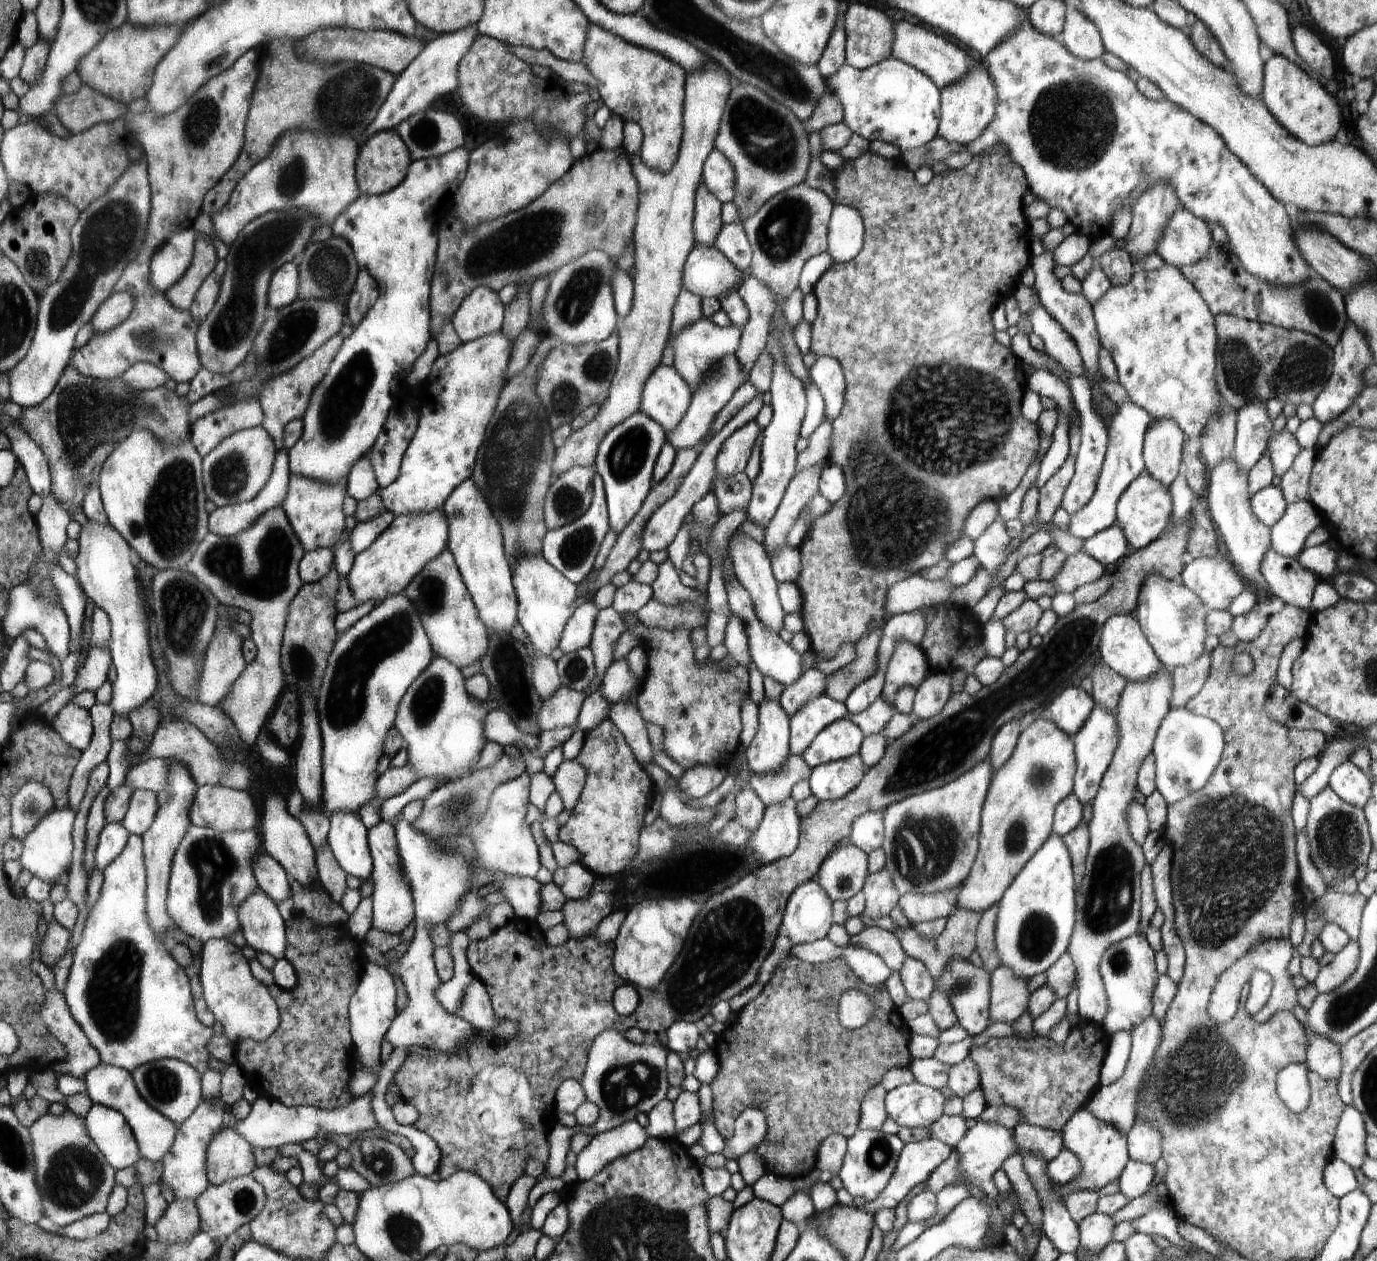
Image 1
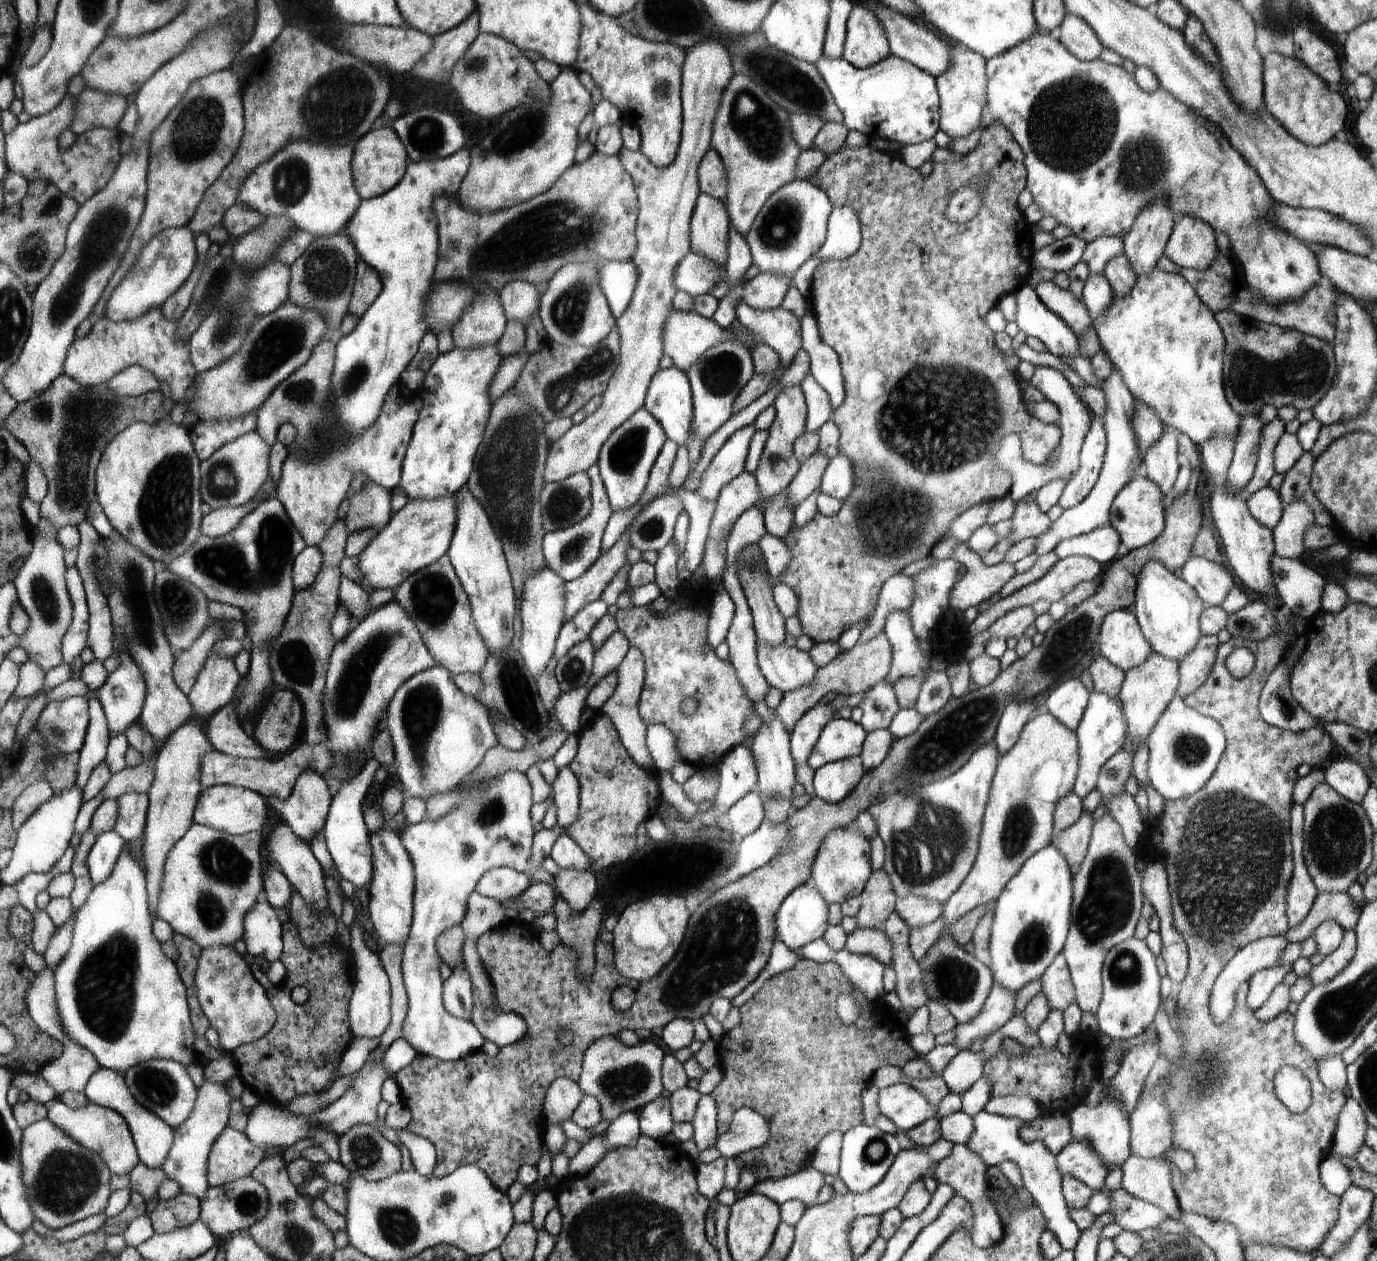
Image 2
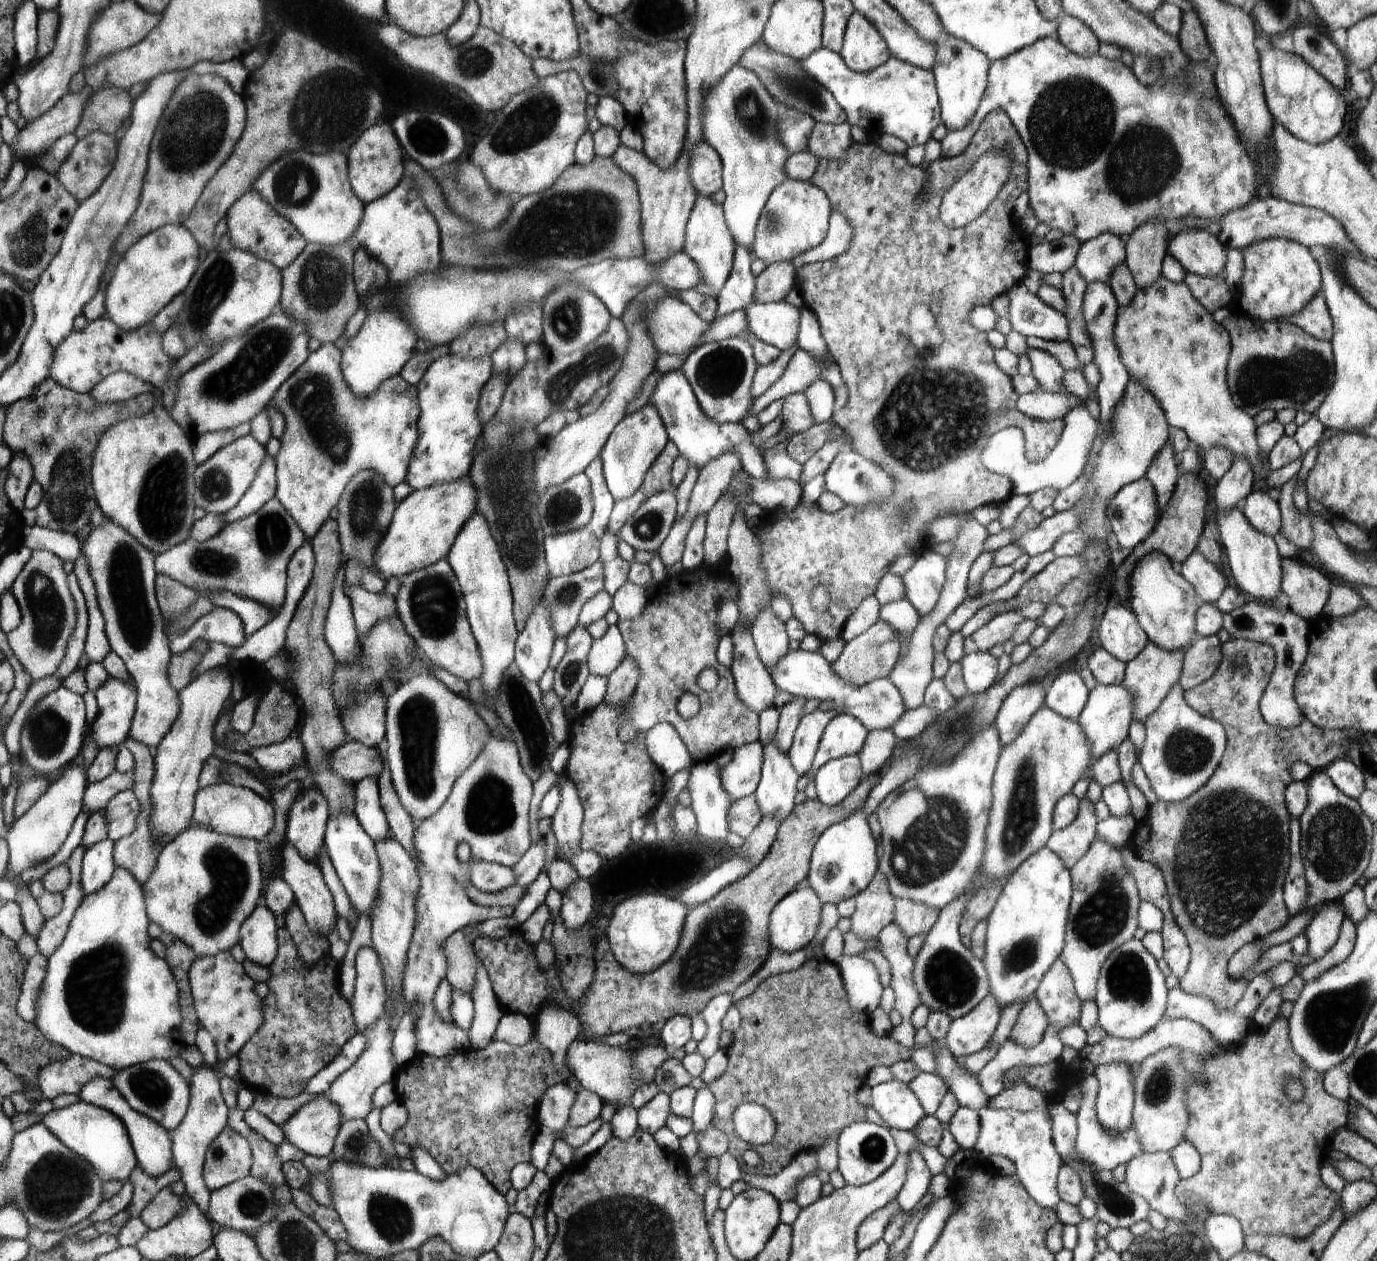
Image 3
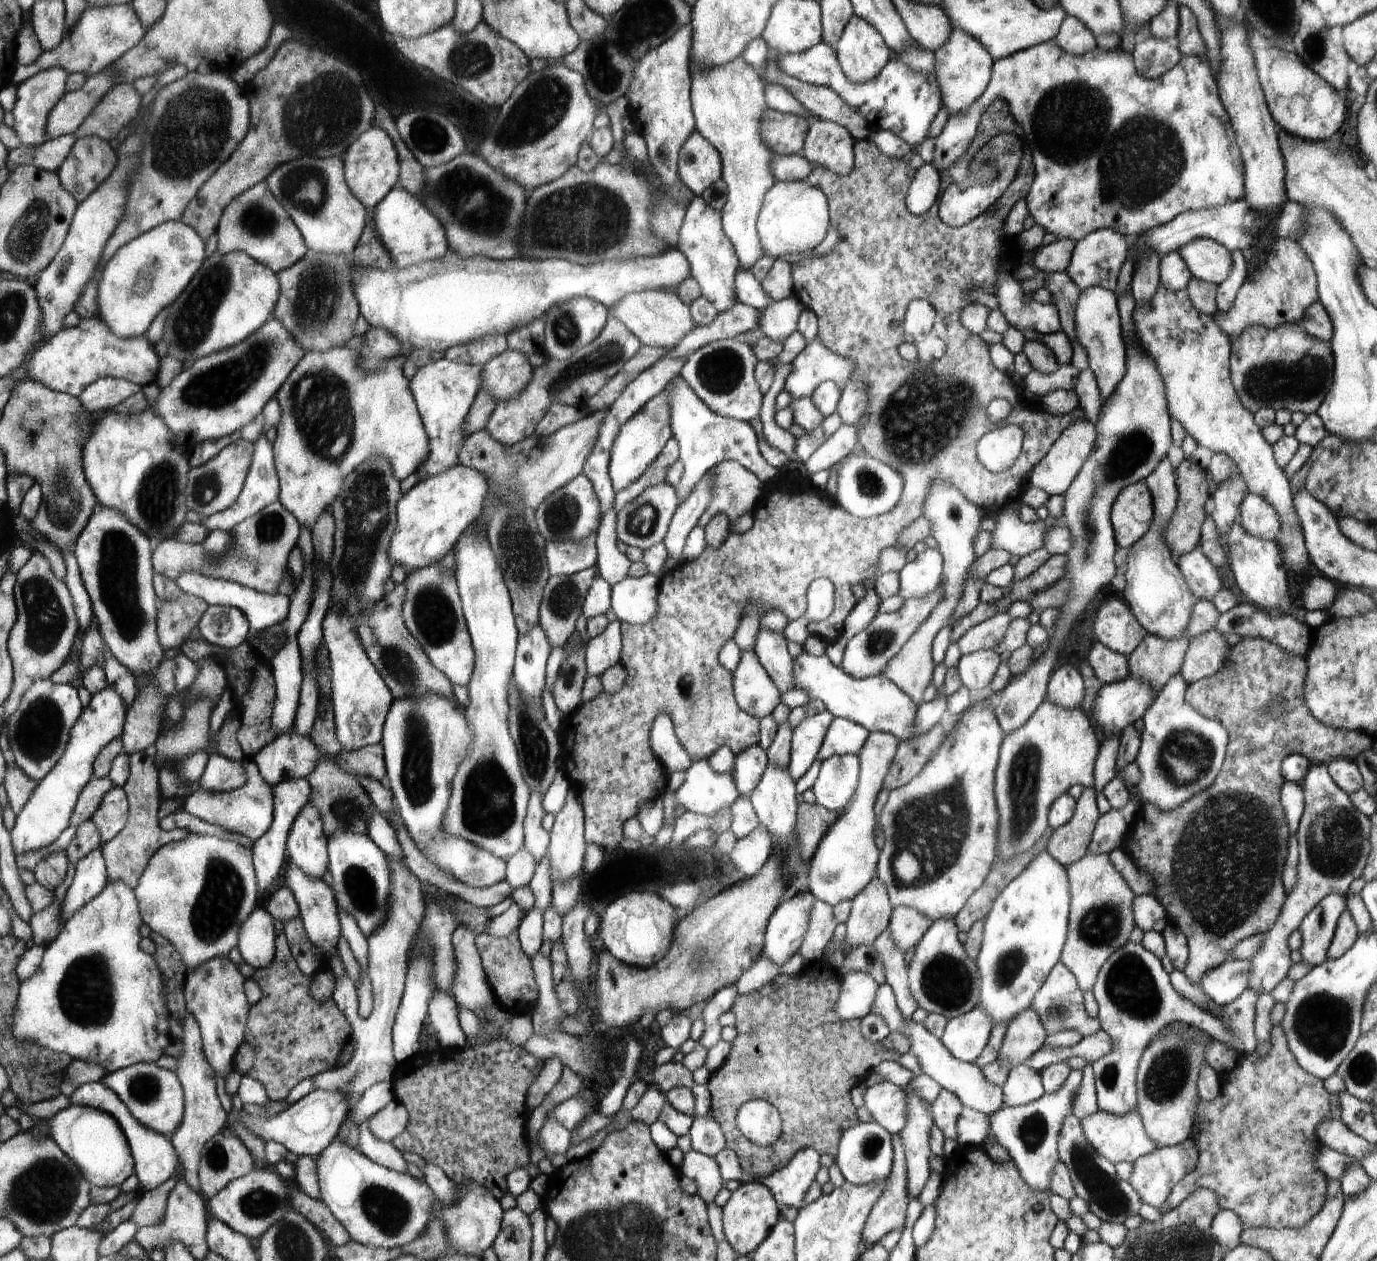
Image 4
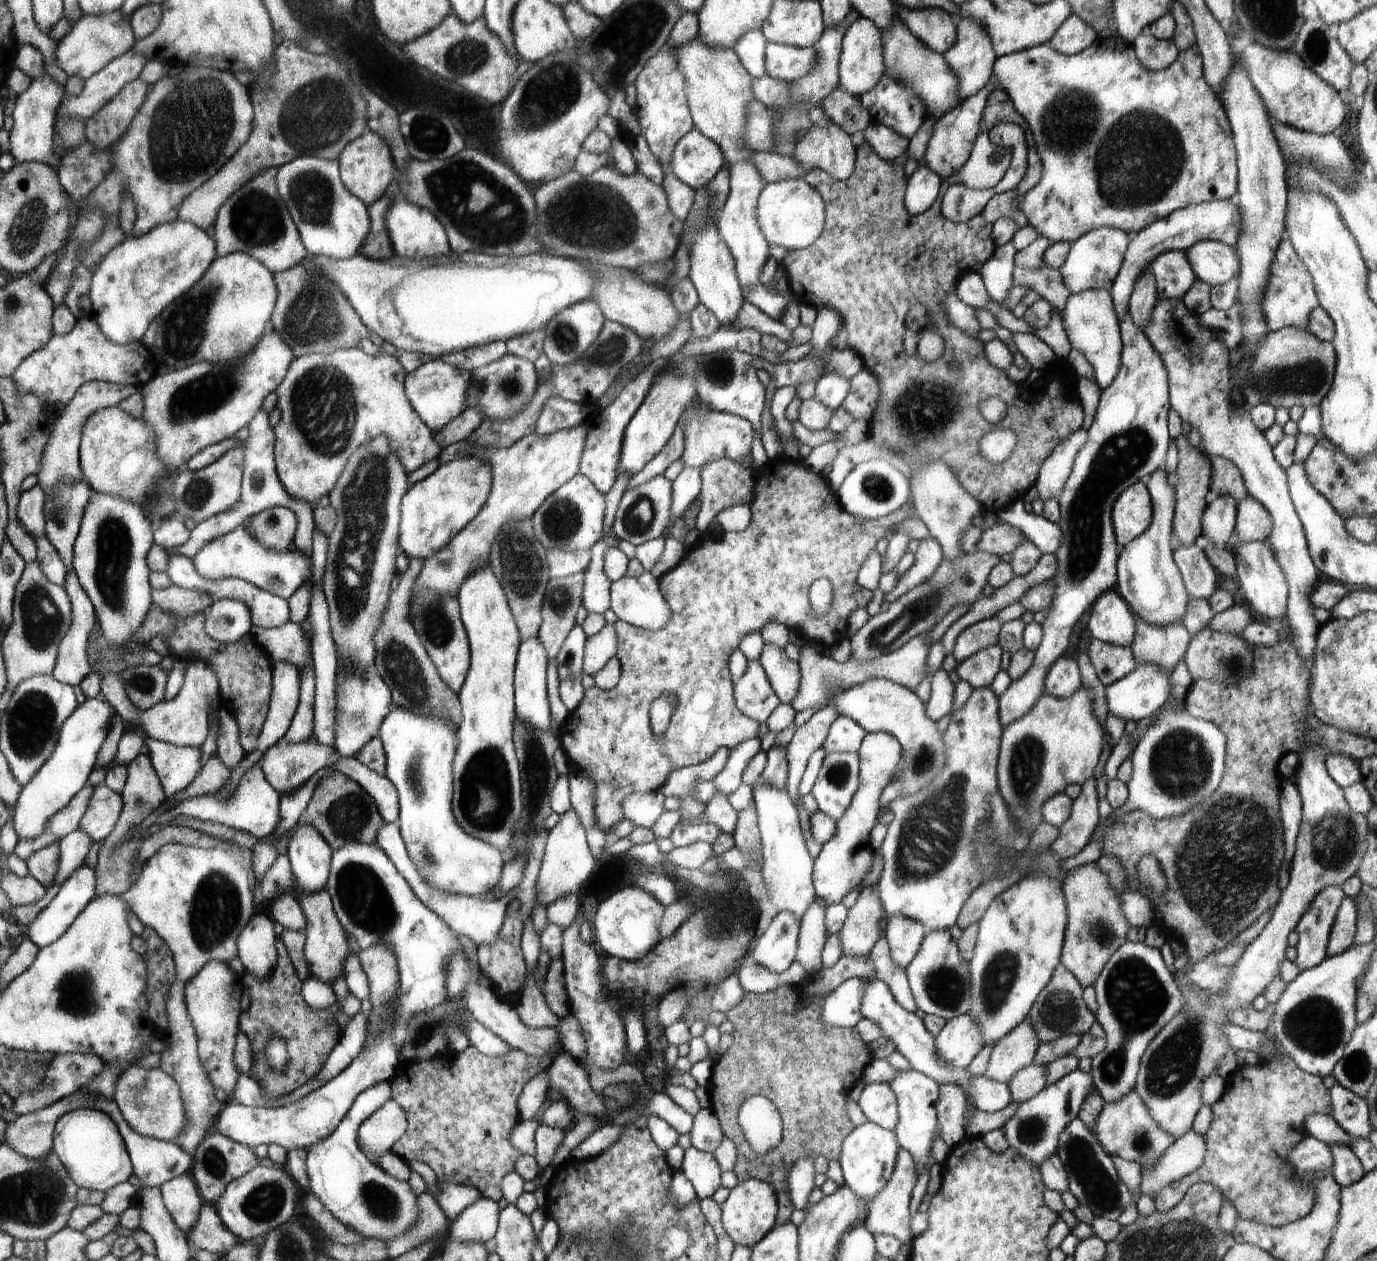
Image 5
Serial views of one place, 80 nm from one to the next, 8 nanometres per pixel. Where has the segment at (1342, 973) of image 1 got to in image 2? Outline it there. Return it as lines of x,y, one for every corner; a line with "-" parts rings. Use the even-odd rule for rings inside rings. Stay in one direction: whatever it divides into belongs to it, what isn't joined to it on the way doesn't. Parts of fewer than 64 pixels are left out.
1345,931
1344,938
1340,946
1329,955
1326,955
1324,961
1318,966
1313,966
1309,978
1314,986
1325,985
1335,976
1342,972
1354,956
1357,947
1355,931

